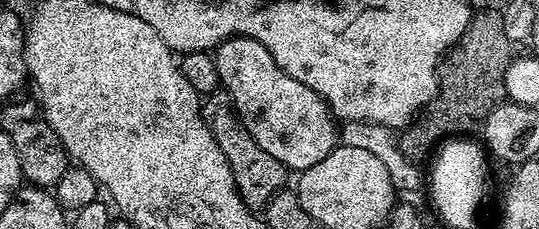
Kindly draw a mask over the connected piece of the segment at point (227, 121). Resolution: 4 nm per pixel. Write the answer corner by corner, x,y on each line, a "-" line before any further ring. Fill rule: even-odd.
223,88
215,90
201,101
200,115
206,128
210,128
218,148
222,148
222,156
226,156
230,164
230,172
234,176
234,184
236,191
240,193
240,199
253,212
263,211
275,194
285,189
287,182
284,181
290,177
289,171
278,160
274,160
270,152
258,148
254,136
250,136
250,132
242,124
236,109
232,106
230,96

